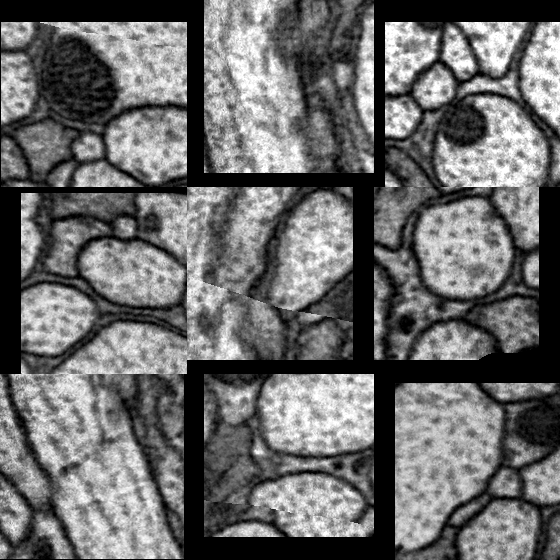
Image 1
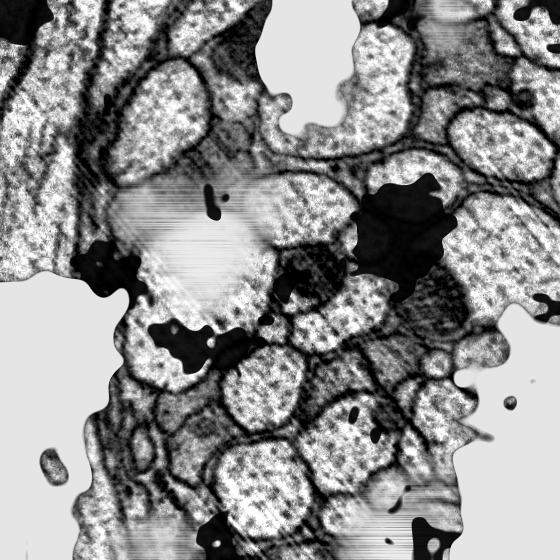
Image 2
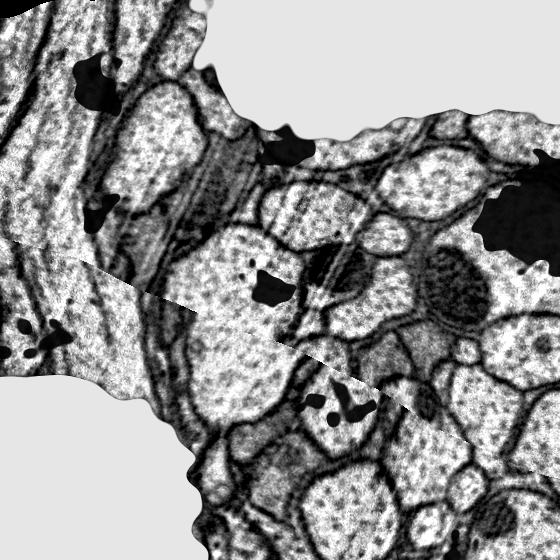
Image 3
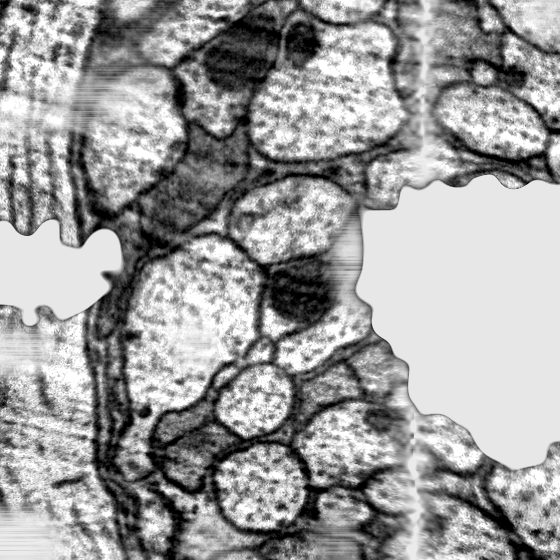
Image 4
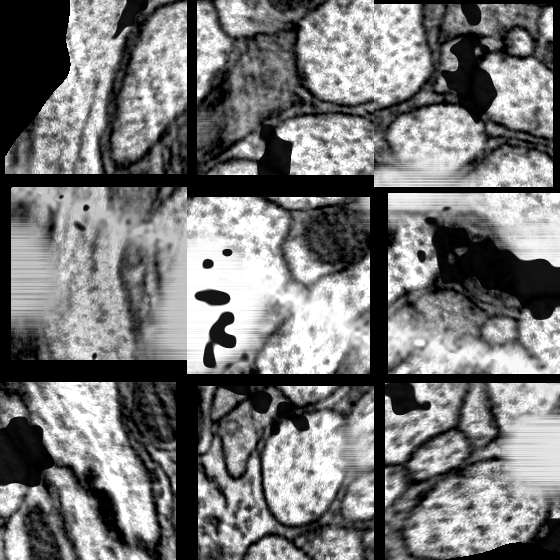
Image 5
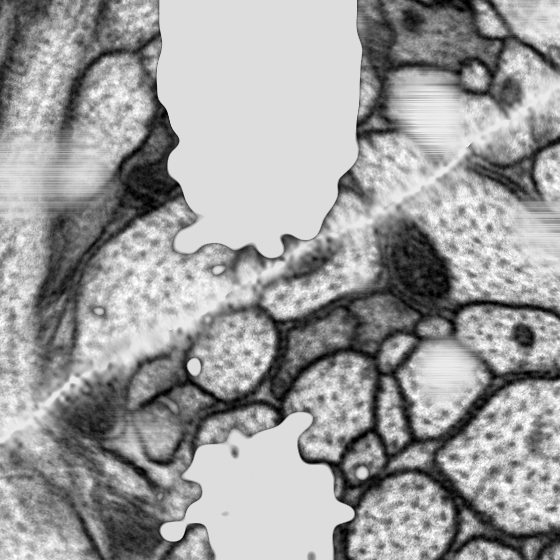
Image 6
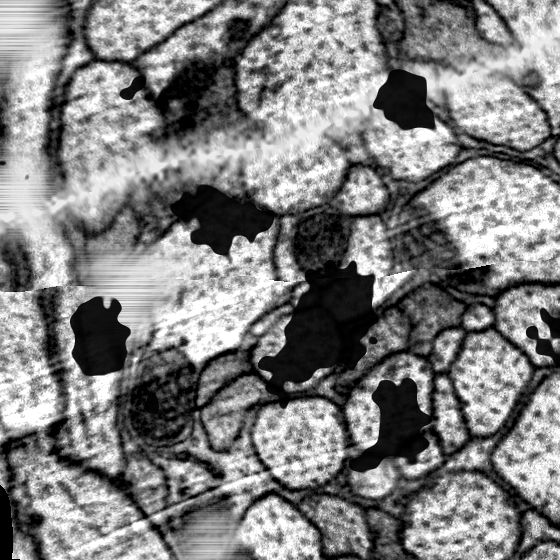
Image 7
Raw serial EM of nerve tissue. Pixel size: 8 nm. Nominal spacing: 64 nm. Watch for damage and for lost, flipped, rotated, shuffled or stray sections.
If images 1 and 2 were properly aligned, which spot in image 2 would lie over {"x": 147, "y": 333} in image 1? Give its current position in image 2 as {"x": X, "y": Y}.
{"x": 513, "y": 207}

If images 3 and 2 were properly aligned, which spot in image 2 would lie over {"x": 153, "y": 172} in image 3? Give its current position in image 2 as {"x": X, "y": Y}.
{"x": 143, "y": 153}

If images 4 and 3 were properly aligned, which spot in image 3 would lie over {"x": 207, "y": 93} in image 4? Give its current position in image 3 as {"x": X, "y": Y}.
{"x": 209, "y": 100}

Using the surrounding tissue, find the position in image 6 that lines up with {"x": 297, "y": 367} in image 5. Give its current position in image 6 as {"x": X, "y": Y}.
{"x": 230, "y": 369}

